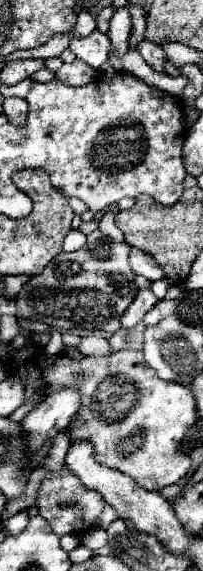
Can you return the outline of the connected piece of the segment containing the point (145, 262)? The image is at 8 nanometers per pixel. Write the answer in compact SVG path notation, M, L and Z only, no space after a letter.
M129 247L129 265L131 265L131 271L133 271L135 275L143 275L143 277L149 279L149 281L164 280L170 286L174 284L173 281L159 269L159 265L155 265L155 259L153 259L153 257L147 257L147 253L143 253L143 251L137 249L137 247Z

